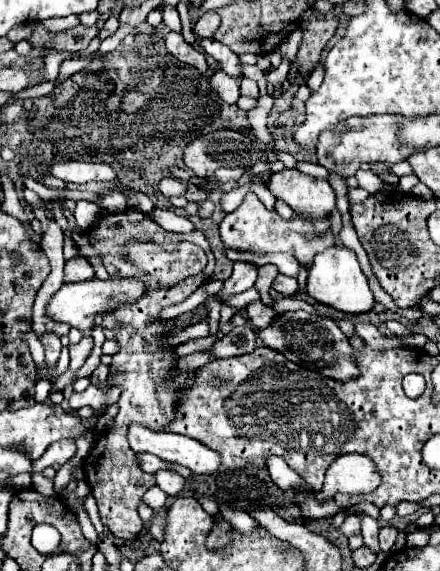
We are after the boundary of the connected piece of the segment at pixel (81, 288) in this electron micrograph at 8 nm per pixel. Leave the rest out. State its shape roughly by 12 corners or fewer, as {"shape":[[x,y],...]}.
{"shape":[[141,280],[67,282],[47,318],[89,334],[95,314],[145,292]]}

